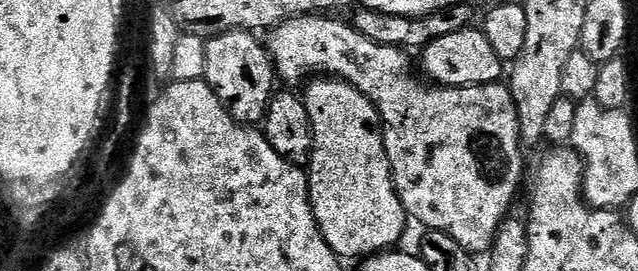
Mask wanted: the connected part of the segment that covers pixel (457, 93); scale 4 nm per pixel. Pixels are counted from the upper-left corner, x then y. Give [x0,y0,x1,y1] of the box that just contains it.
[265,16,525,255]

